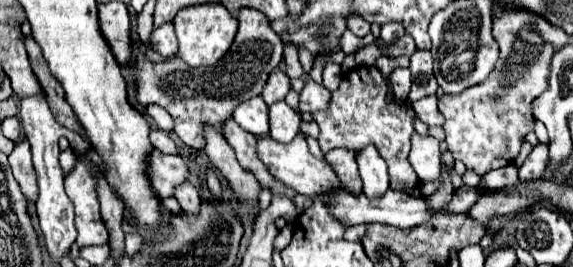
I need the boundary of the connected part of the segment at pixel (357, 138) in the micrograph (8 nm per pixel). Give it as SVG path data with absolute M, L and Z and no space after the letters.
M359 65L343 75L341 85L337 91L333 91L331 103L327 111L319 111L313 115L315 123L321 129L319 145L323 153L329 153L331 149L347 149L353 153L363 151L367 145L375 145L379 155L385 159L389 167L389 181L391 189L395 191L411 191L419 177L413 171L407 155L411 149L411 137L415 133L415 111L409 105L399 105L395 99L389 99L389 77L383 77L383 73L371 65Z

